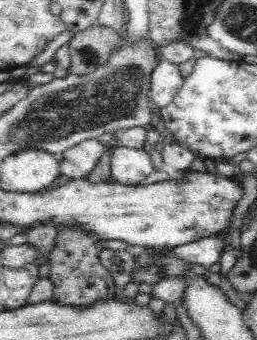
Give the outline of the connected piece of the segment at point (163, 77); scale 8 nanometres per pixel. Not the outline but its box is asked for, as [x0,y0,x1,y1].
[148,58,183,110]

